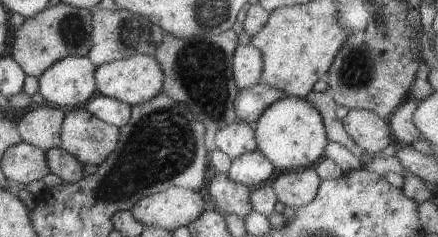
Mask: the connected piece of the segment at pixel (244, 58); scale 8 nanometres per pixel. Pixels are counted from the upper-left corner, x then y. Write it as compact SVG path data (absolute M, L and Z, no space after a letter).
M238 44L232 56L232 75L236 89L246 89L261 81L262 54L258 48Z

